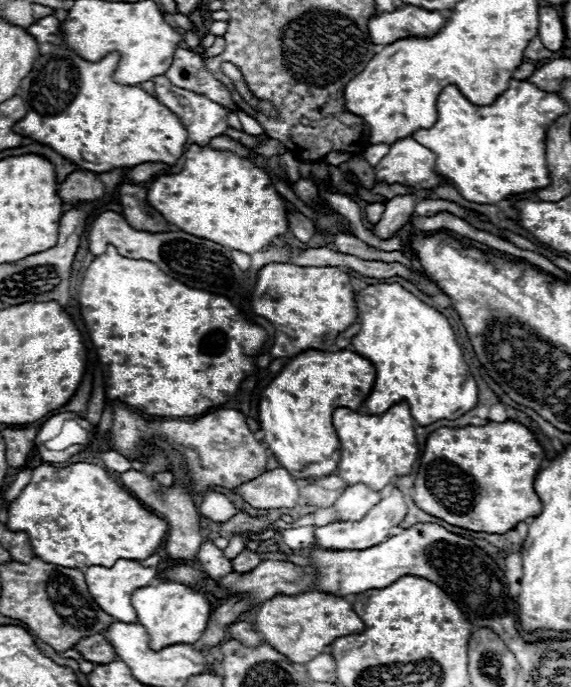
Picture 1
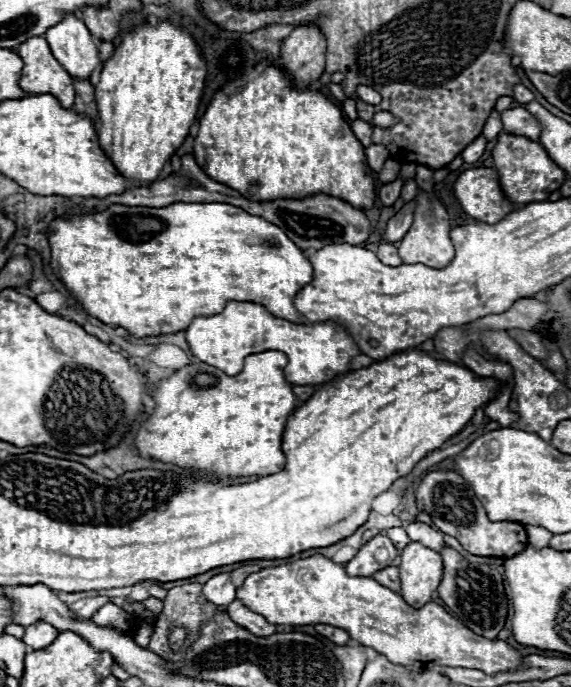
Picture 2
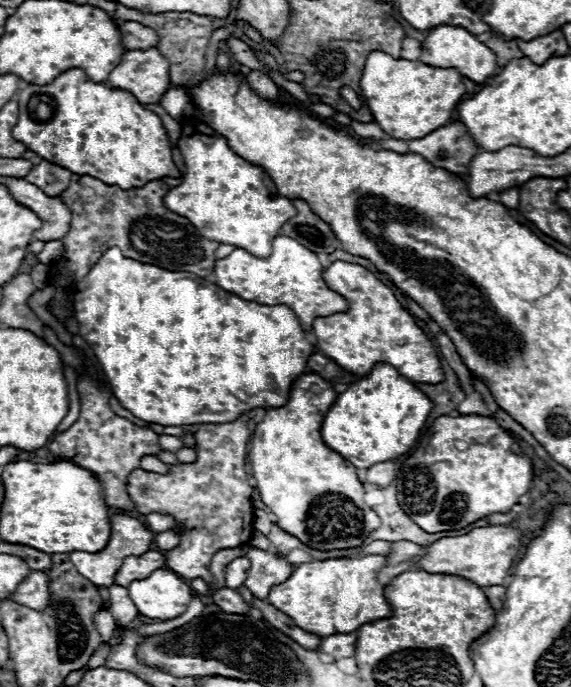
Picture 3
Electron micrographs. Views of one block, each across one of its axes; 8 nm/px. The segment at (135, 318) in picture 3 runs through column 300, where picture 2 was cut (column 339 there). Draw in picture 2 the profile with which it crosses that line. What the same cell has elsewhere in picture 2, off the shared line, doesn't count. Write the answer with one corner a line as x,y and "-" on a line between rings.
228,302
220,314
196,316
186,328
186,338
196,358
228,376
236,376
242,370
246,356
262,350
280,350
288,356
286,380
290,384
326,384
338,374
348,372
350,360
360,354
350,334
340,326
334,328
334,322
292,324
272,316
264,306
254,302

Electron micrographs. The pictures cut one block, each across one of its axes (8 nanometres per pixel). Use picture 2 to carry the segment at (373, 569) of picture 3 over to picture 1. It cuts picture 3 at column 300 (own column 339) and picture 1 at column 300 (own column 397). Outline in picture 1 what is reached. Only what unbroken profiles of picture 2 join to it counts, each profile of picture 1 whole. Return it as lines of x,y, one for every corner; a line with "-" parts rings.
308,590
296,596
276,594
274,598
266,600
258,608
254,628
262,636
262,640
270,642
280,654
288,656
296,664
306,664
322,654
324,648
336,638
364,632
364,622
352,610
352,604
348,600
334,594

